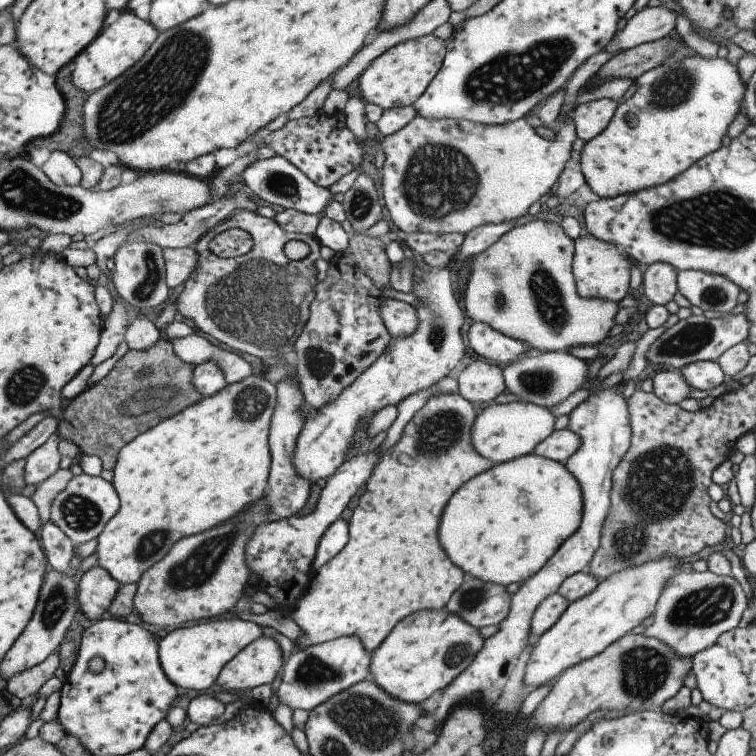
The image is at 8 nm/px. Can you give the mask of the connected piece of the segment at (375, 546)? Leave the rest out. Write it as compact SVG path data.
M433 394L403 427L399 440L382 452L347 522L347 544L313 572L307 590L291 610L291 618L301 630L296 648L355 636L370 653L399 620L419 610L444 608L451 594L461 586L465 575L439 548L437 524L439 514L455 490L493 466L491 460L483 458L471 446L471 426L477 411L459 394Z

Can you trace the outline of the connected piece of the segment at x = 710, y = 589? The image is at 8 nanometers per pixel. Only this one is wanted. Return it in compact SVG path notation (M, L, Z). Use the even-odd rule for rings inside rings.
M678 570L665 582L652 612L653 622L645 627L642 634L667 644L669 649L679 654L679 658L691 658L699 650L713 645L720 634L737 627L741 612L747 606L743 590L733 577L717 576L707 570Z

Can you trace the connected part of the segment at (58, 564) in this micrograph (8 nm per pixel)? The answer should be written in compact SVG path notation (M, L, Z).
M51 520L42 524L39 530L39 542L41 542L39 546L43 549L47 566L61 574L70 573L69 560L73 552L73 543Z

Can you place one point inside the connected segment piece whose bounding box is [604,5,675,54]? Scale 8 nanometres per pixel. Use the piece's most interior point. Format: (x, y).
(648, 24)

